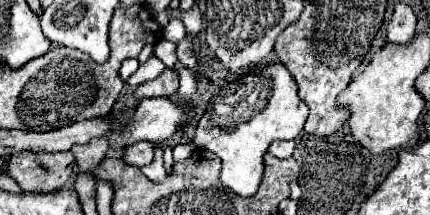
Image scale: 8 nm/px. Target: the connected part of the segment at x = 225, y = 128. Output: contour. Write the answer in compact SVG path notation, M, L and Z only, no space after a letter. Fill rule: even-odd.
M277 60L273 64L257 64L247 74L239 76L233 82L227 82L221 86L207 102L205 114L201 116L197 124L197 132L193 138L193 144L197 148L211 150L223 160L221 170L221 182L223 186L231 188L239 196L253 196L261 184L263 176L263 154L271 146L273 140L293 140L304 128L305 121L309 115L309 109L298 96L298 88L289 70Z

